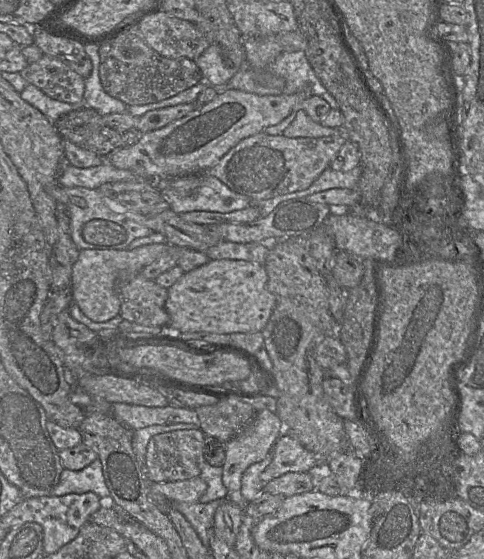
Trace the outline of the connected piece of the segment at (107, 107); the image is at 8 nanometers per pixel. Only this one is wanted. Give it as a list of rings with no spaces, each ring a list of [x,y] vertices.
[[[84,45],[85,52],[92,62],[90,75],[85,79],[83,102],[102,116],[127,112],[128,106],[105,92],[99,77],[99,45]]]

